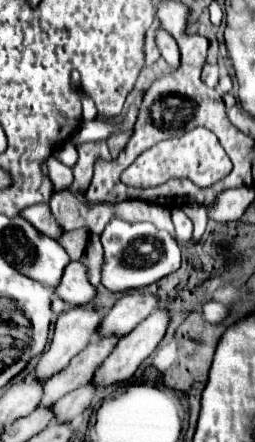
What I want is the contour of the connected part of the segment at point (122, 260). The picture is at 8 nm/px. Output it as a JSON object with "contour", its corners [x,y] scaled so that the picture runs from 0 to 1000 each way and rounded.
{"contour":[[[439,493],[416,520],[400,525],[400,557],[408,557],[400,643],[439,661],[486,661],[486,656],[502,661],[565,652],[706,606],[698,548],[651,520],[643,525],[620,520],[596,502],[510,507],[471,493]]]}

